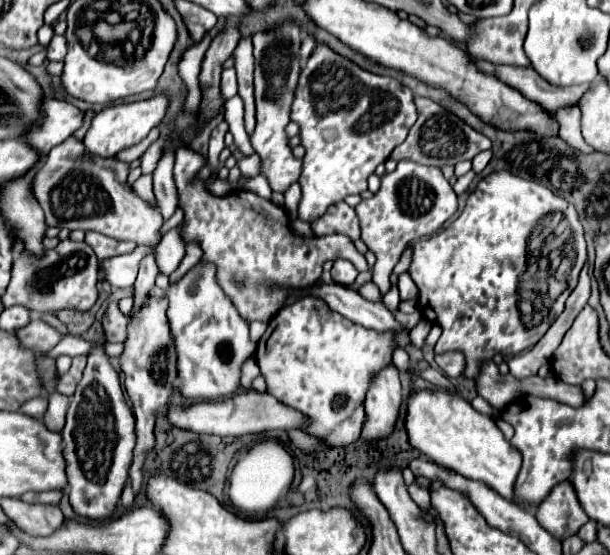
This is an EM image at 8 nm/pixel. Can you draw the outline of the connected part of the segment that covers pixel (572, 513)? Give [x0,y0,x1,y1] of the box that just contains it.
[537,479,589,539]

